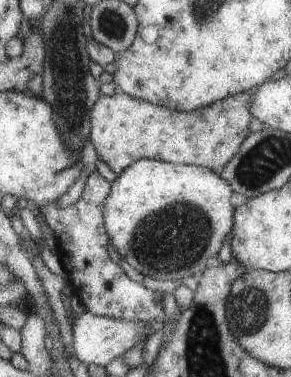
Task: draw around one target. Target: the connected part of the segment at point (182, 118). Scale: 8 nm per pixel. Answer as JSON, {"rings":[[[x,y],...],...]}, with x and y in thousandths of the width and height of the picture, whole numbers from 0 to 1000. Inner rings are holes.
{"rings":[[[876,228],[859,239],[777,255],[722,279],[643,297],[598,294],[570,281],[454,257],[419,241],[395,241],[381,255],[351,252],[320,284],[313,316],[320,345],[309,374],[323,385],[333,411],[405,467],[443,438],[488,419],[522,419],[595,435],[701,440],[749,459],[759,443],[814,406],[842,369],[856,363],[859,268],[883,236],[887,228]]]}

